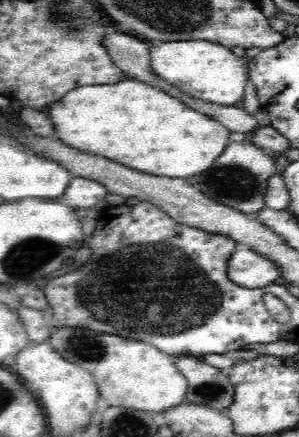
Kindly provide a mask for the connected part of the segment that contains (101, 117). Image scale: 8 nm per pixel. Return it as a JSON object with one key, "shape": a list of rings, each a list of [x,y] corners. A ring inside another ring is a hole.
{"shape":[[[127,77],[107,85],[80,86],[66,94],[47,114],[56,125],[56,136],[68,145],[108,157],[140,172],[168,178],[199,175],[212,166],[216,158],[222,157],[236,138],[227,126],[192,108],[183,99],[160,87]]]}

